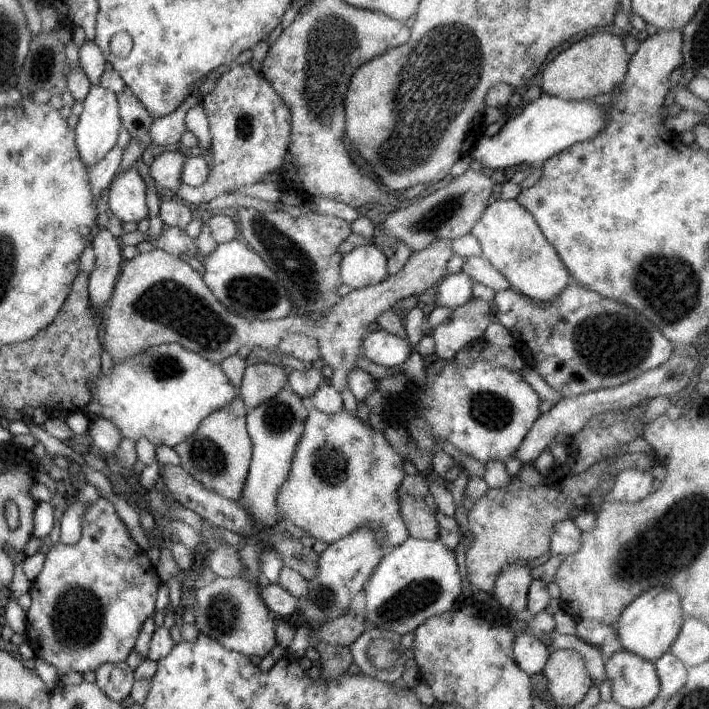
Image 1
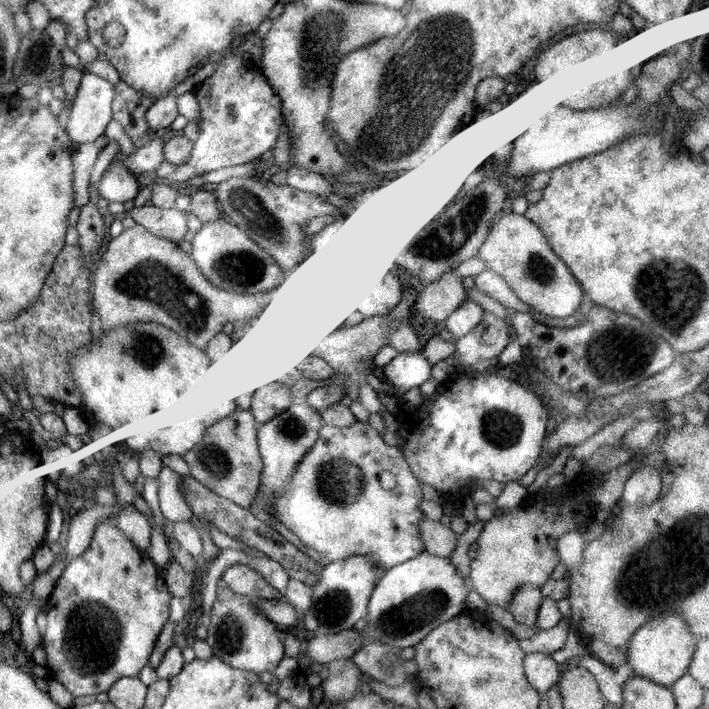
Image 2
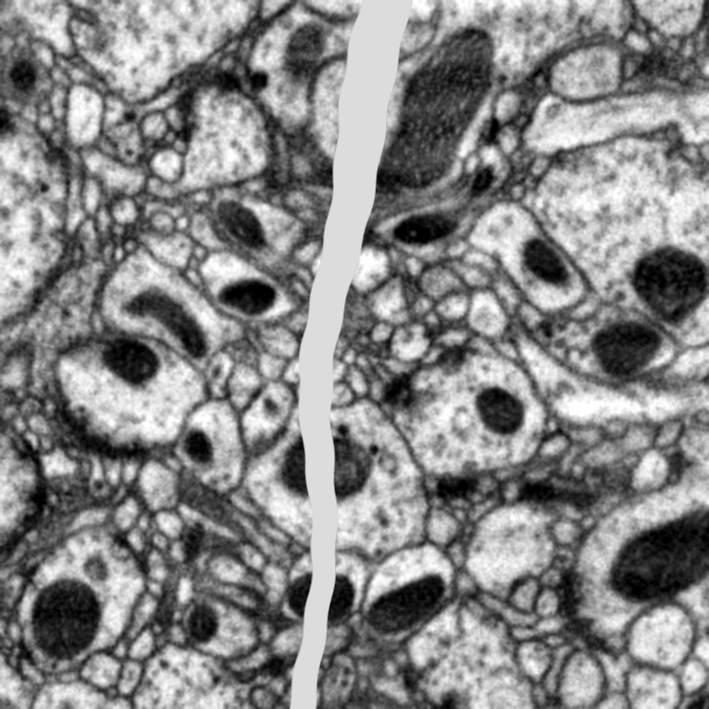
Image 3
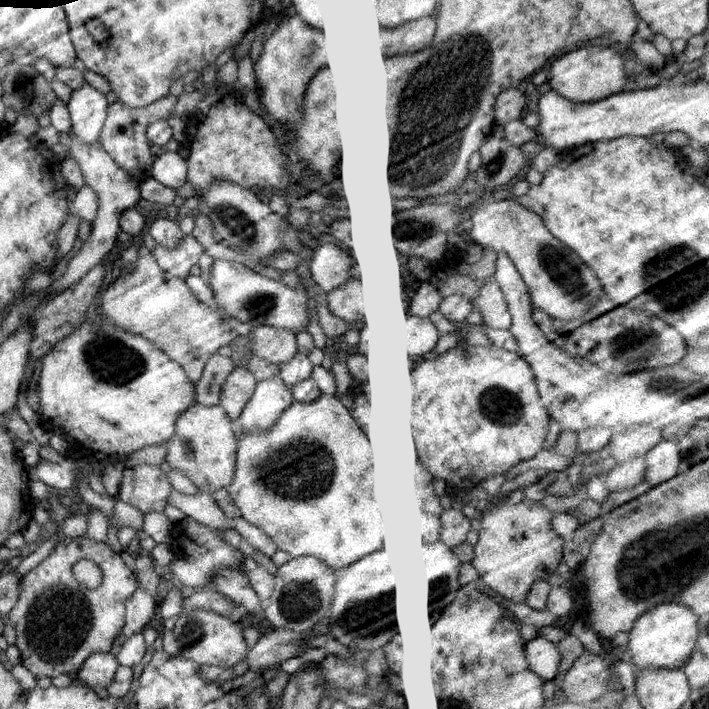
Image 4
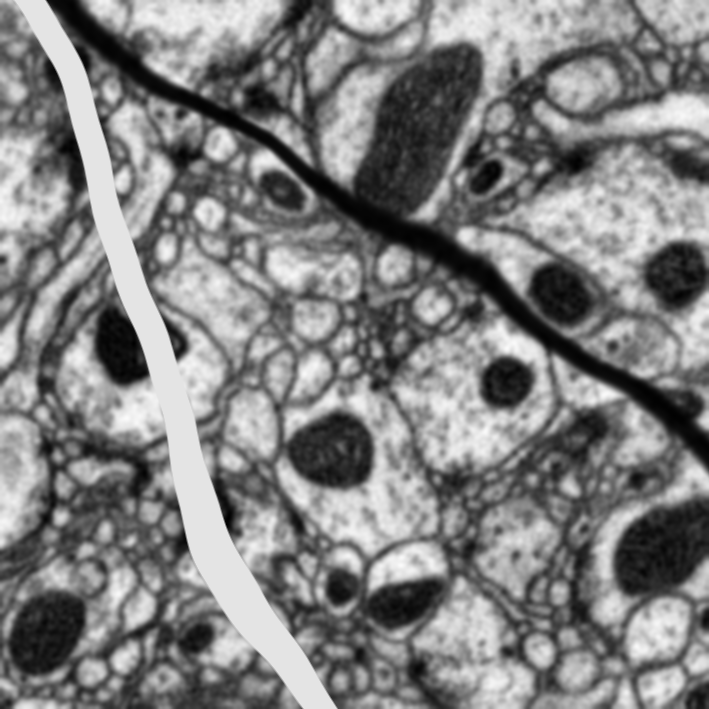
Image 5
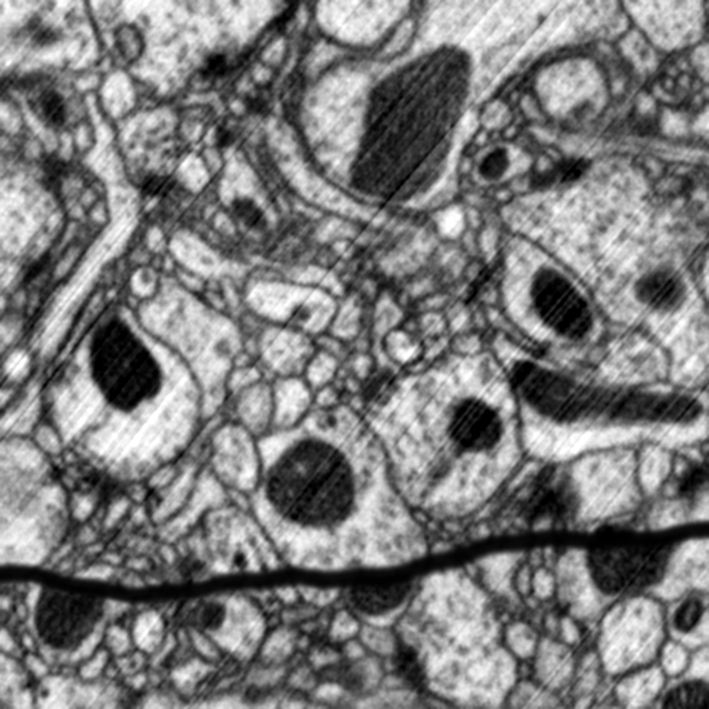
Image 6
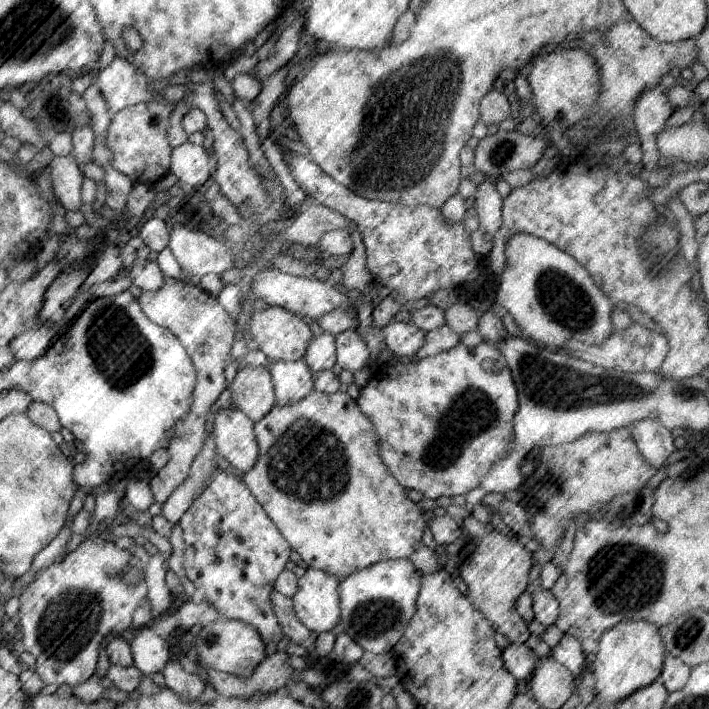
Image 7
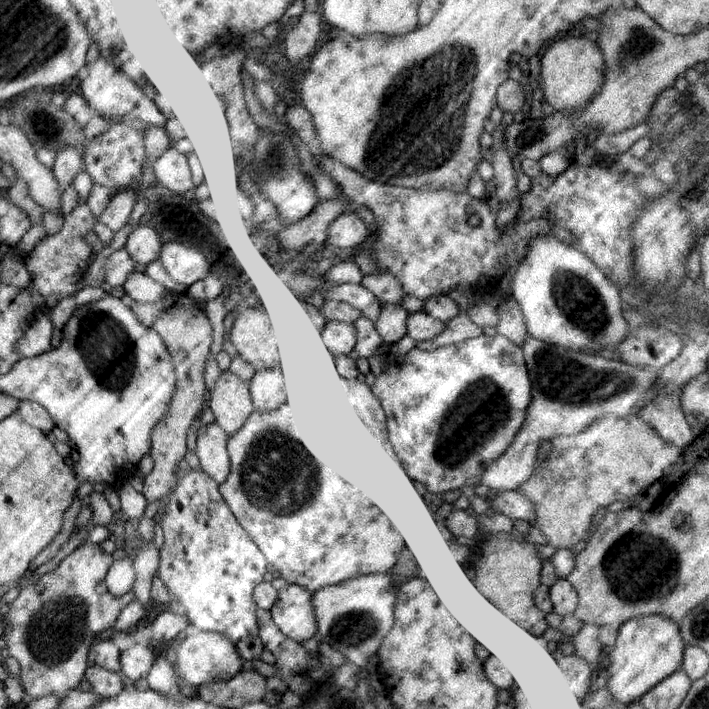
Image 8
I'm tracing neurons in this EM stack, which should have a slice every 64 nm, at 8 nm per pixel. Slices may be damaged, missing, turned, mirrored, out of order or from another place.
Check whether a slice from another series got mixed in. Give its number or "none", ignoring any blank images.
none

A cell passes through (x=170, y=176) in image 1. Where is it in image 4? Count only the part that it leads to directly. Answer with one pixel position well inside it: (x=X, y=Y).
(x=115, y=191)

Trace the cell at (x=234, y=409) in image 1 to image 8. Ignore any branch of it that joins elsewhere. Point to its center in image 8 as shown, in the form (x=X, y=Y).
(x=211, y=444)

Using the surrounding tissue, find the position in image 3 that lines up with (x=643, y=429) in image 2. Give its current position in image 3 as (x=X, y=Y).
(x=649, y=424)

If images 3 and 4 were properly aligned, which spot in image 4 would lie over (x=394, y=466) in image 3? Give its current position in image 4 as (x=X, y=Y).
(x=361, y=466)

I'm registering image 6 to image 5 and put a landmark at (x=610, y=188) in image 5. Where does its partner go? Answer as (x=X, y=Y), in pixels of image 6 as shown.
(x=598, y=196)

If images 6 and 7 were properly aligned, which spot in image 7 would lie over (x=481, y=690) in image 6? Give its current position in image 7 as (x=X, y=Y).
(x=482, y=708)

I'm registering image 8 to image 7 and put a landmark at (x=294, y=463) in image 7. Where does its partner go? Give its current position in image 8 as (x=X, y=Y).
(x=265, y=480)

